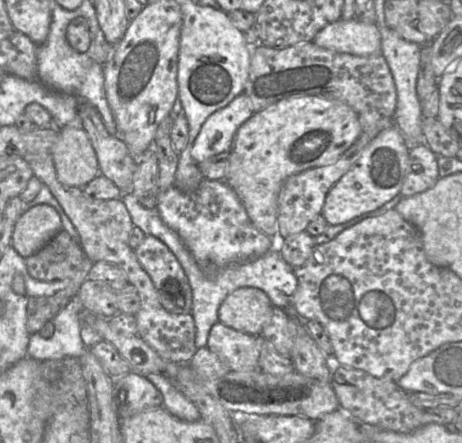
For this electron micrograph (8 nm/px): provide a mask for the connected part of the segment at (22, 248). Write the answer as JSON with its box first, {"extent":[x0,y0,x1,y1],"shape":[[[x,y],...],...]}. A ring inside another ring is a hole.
{"extent":[12,204,62,258],"shape":[[[38,204],[21,214],[12,234],[13,248],[23,258],[38,252],[62,230],[58,212],[48,204]]]}

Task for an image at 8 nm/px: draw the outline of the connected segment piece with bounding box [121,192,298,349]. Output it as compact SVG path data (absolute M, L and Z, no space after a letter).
M126 192L121 198L130 214L134 226L139 227L144 234L155 236L165 243L174 253L189 279L192 289L192 316L196 327L196 348L207 346L209 332L218 321L218 310L224 299L233 291L243 287L254 287L263 290L271 300L274 307L284 310L291 309L291 301L298 286L294 269L280 254L277 243L275 248L262 256L225 266L216 271L213 277L208 277L202 266L192 256L179 235L169 228L161 219L157 208L148 209L140 204L132 192Z

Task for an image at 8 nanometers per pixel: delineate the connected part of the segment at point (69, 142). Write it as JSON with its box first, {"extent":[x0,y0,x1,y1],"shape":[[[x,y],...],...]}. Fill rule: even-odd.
{"extent":[51,124,100,188],"shape":[[[79,124],[57,130],[58,138],[51,149],[57,176],[66,185],[84,188],[100,172],[92,143]]]}

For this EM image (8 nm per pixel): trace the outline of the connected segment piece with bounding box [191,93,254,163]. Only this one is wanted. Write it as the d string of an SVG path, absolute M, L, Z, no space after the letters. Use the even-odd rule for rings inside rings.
M244 93L212 113L192 145L191 156L194 161L201 163L214 155L230 152L238 128L253 114L252 103Z

